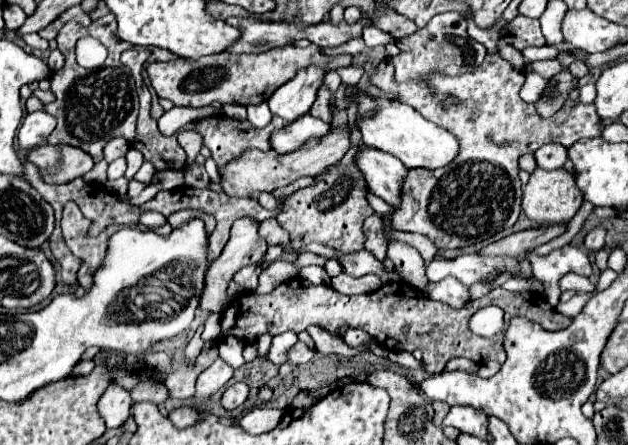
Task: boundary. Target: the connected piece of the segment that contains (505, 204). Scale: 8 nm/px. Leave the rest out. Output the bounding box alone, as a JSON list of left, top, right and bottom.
[371,53,603,249]

